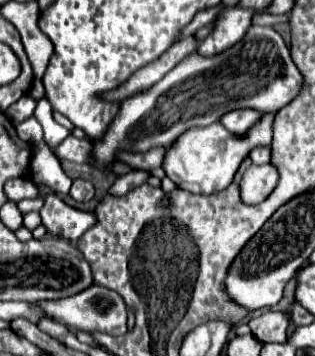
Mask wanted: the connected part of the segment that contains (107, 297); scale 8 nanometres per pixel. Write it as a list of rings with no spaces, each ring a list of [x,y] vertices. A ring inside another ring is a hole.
[[[92,285],[92,289],[84,289],[84,293],[78,293],[76,297],[66,297],[64,301],[40,301],[36,305],[40,305],[48,315],[56,317],[74,331],[102,331],[108,335],[124,335],[128,331],[124,299],[116,291],[100,285]]]

